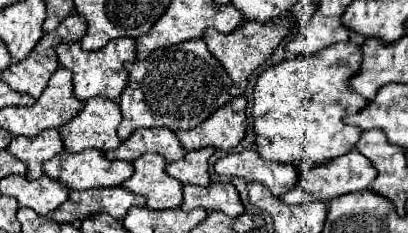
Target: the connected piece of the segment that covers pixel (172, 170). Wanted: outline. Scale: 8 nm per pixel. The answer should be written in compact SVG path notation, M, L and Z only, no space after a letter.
M199 148L187 152L181 160L169 162L165 166L165 172L171 178L177 178L183 184L195 184L195 186L207 186L209 172L207 172L207 160L215 152L215 148Z

